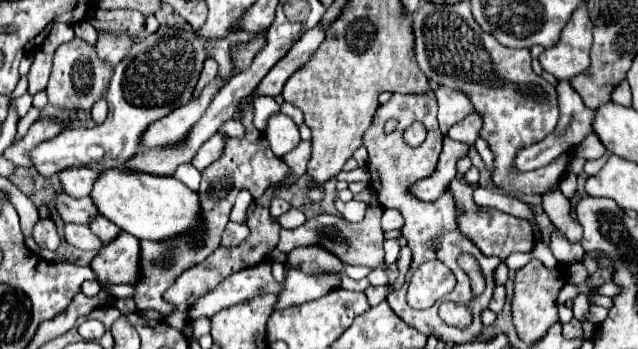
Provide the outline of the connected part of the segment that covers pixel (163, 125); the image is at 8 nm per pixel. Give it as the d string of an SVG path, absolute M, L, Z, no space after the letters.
M215 78L211 86L203 90L199 98L193 98L187 106L181 106L179 110L173 110L171 114L167 114L167 118L161 118L159 122L155 122L155 126L151 126L147 134L143 134L141 144L143 146L167 146L167 144L181 142L181 138L187 136L187 130L191 130L191 126L203 116L211 98L217 94L219 88L221 88L221 82Z

